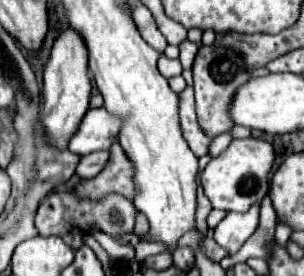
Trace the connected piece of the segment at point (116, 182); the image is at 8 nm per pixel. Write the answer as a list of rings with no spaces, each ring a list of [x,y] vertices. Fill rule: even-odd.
[[[114,142],[106,168],[96,178],[78,180],[74,186],[78,186],[78,194],[90,194],[90,198],[102,198],[102,194],[116,192],[134,200],[134,166],[130,166],[130,160],[122,154],[122,146]]]

